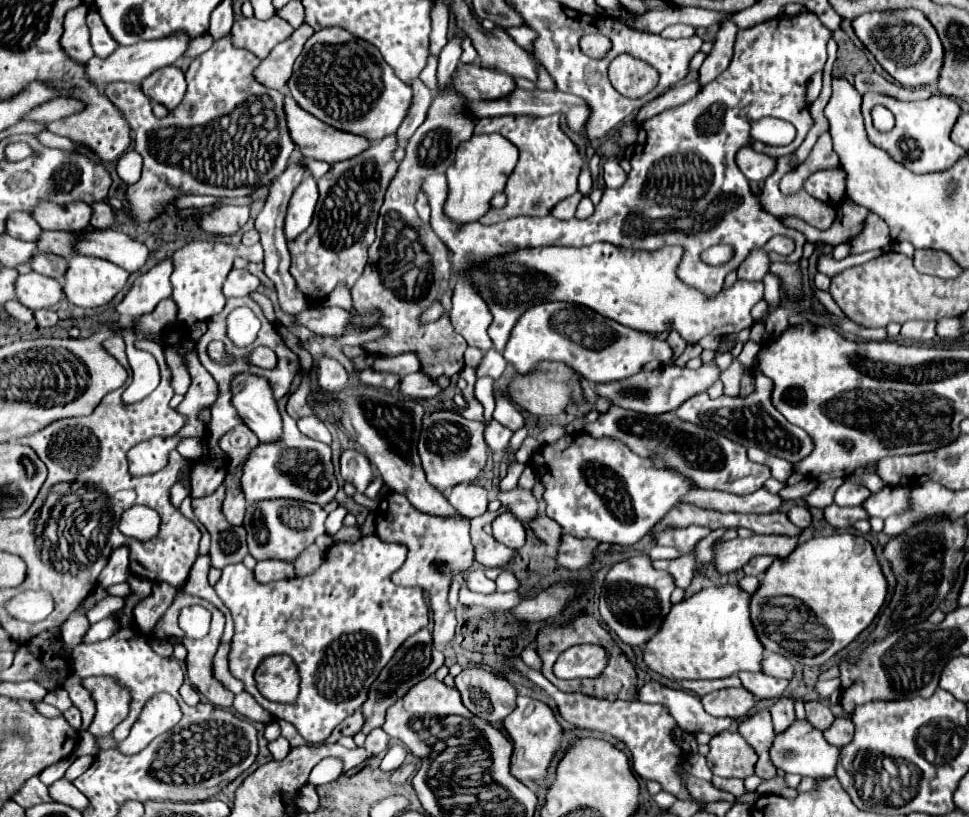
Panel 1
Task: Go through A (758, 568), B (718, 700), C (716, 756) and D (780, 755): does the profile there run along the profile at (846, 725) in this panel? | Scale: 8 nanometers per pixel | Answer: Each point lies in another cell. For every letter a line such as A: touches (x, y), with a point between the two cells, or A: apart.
A: apart
B: apart
C: apart
D: touches (829, 742)

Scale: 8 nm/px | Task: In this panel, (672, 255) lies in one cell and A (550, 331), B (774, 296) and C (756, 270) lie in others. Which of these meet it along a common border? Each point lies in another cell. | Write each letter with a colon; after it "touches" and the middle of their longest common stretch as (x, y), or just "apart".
A: touches (585, 306)
B: touches (764, 288)
C: touches (749, 279)

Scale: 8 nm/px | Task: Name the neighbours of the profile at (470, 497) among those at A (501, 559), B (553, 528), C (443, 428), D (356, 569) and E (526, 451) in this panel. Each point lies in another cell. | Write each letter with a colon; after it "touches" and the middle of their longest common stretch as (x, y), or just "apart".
A: touches (478, 515)
B: apart
C: touches (458, 484)
D: apart
E: apart

